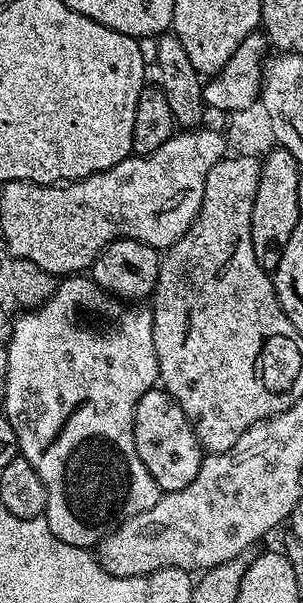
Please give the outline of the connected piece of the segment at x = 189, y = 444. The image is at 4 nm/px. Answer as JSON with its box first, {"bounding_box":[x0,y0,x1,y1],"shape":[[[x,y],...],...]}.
{"bounding_box":[134,388,202,491],"shape":[[[160,388],[147,390],[138,400],[134,416],[134,440],[146,472],[154,476],[161,491],[186,488],[198,476],[202,461],[202,447],[192,430],[192,424],[182,412],[182,408],[167,392]]]}

